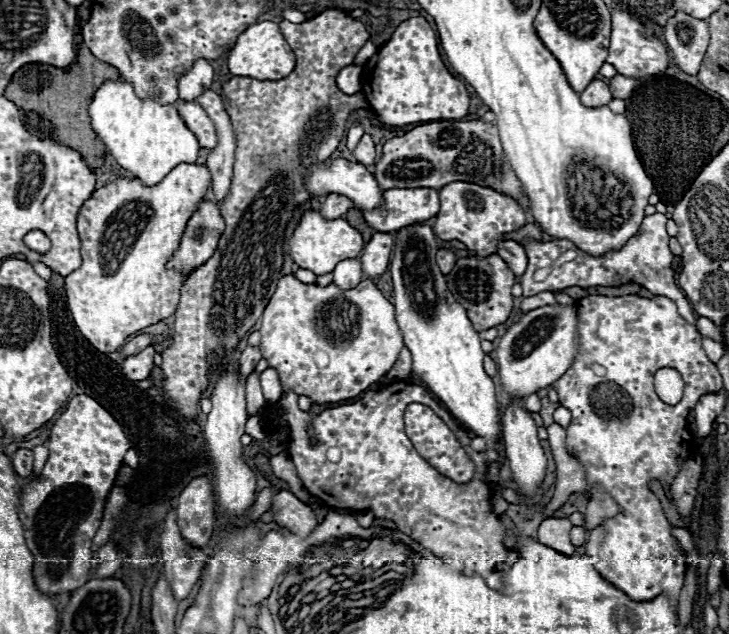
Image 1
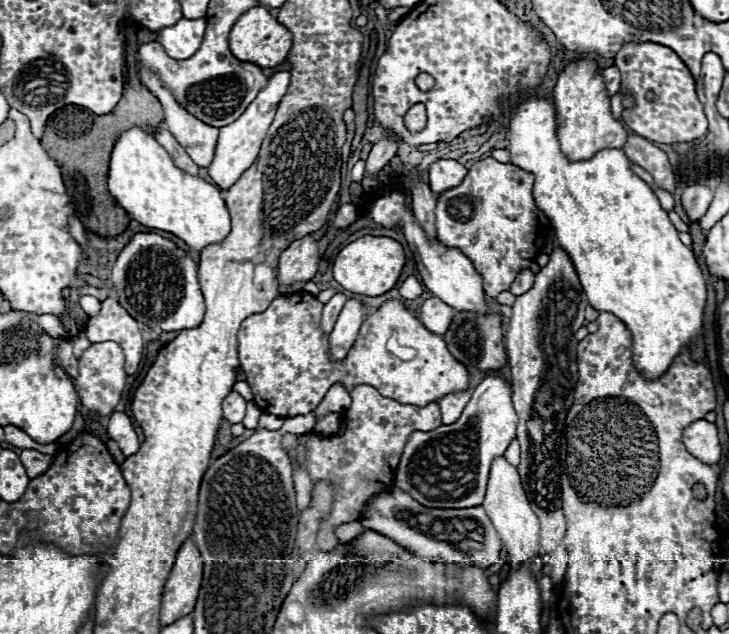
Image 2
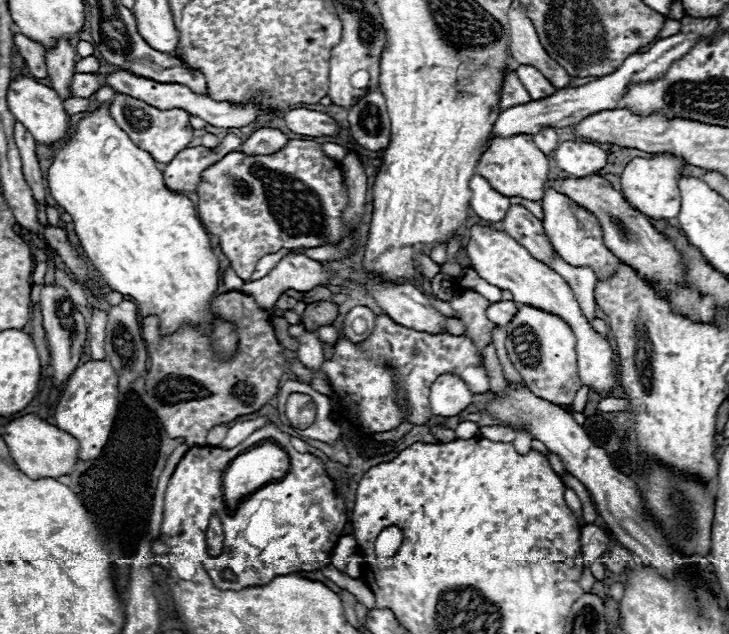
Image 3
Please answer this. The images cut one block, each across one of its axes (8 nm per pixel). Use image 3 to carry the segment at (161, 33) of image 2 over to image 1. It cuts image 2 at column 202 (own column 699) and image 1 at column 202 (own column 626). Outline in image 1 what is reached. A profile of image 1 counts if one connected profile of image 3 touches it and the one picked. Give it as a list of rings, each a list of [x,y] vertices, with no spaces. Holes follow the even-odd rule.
[[[200,58],[192,64],[192,68],[180,76],[178,80],[178,90],[180,90],[180,100],[196,100],[206,88],[210,88],[212,84],[212,66],[208,60]]]

